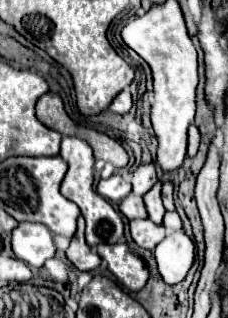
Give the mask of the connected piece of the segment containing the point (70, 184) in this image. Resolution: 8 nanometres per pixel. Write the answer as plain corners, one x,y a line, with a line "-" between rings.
63,137
61,139
61,157
67,161
69,171
61,183
61,193
77,203
81,209
85,221
87,221
87,243
91,247
101,245
101,243
119,243
123,239
123,219
121,215
111,207
107,199
103,199
95,189
93,189
93,151
91,147
81,141
79,137

